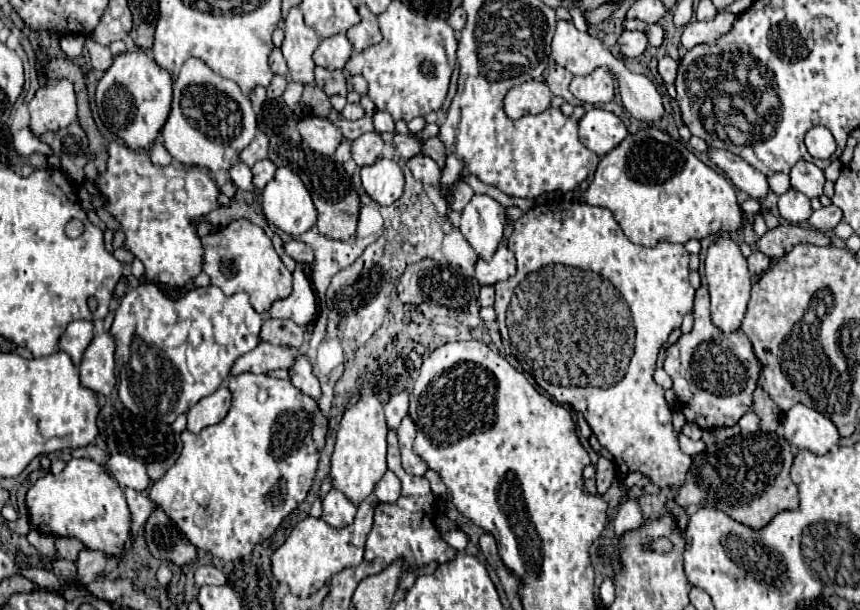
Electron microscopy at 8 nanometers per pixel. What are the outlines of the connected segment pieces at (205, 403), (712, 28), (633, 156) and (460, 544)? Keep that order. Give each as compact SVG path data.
M219 387L209 397L203 397L199 403L195 403L187 413L187 431L199 433L201 429L219 423L231 405L231 391L227 387Z
M717 13L717 17L713 21L691 21L689 25L685 25L683 35L681 35L681 45L685 49L691 49L699 43L711 43L715 39L719 39L721 35L725 35L733 23L737 21L737 15L733 13Z
M645 127L637 133L629 133L613 151L609 151L599 161L589 189L583 193L577 189L573 191L573 197L589 205L609 209L623 233L635 245L643 247L653 247L661 241L687 243L689 239L705 239L721 231L737 233L745 227L745 215L739 209L735 189L727 177L707 167L683 143L675 141L671 135L657 127Z
M455 529L455 531L445 533L443 539L445 539L451 547L455 547L457 551L463 551L463 549L467 547L467 543L469 543L469 535L467 535L465 531L461 531L461 529Z

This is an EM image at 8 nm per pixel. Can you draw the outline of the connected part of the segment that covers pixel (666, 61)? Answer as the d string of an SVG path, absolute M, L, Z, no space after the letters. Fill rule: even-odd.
M663 57L659 59L659 67L657 67L659 75L663 77L663 81L667 85L671 85L675 81L675 73L677 73L677 61L673 61L671 57Z

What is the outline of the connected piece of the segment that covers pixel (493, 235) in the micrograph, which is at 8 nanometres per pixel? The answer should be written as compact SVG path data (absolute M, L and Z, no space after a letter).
M475 195L461 213L459 229L475 253L489 261L499 247L505 227L505 209L487 195Z

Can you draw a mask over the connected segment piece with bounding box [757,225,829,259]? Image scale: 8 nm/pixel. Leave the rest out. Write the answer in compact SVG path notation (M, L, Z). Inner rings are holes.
M779 225L759 237L757 249L771 259L781 259L783 251L789 253L789 249L799 243L829 245L829 239L815 229L803 229L799 225Z

